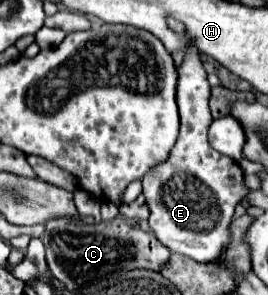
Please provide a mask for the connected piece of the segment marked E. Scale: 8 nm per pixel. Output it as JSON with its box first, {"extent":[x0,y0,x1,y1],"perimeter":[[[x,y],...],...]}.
{"extent":[143,47,249,263],"perimeter":[[[189,47],[185,51],[185,63],[179,67],[177,83],[177,105],[181,115],[179,139],[167,163],[161,163],[143,177],[143,195],[151,211],[149,227],[153,235],[171,253],[191,257],[199,263],[215,263],[227,251],[235,207],[249,193],[239,163],[211,149],[207,141],[207,131],[213,123],[209,93],[211,87],[203,63],[195,47]]]}

